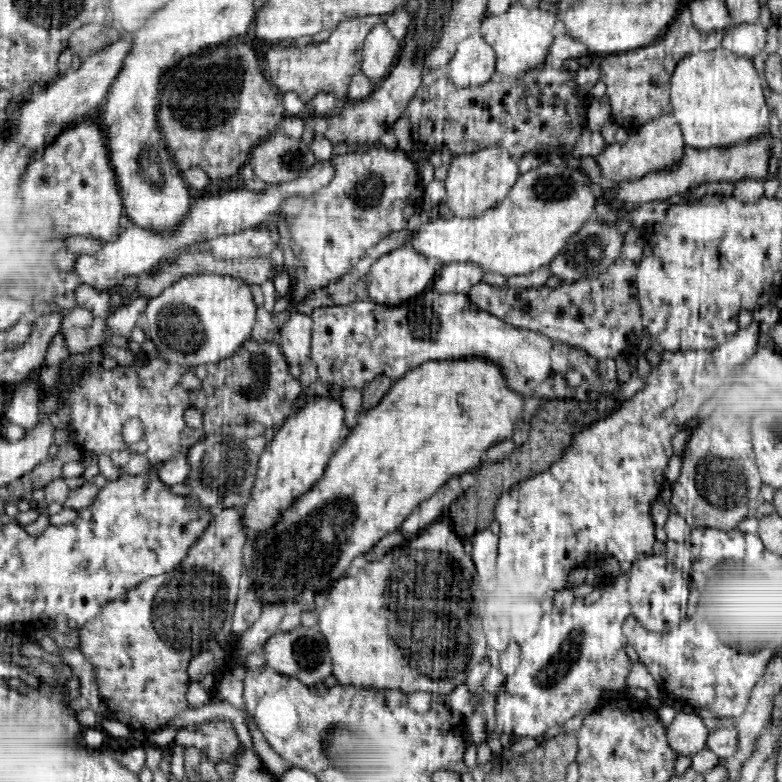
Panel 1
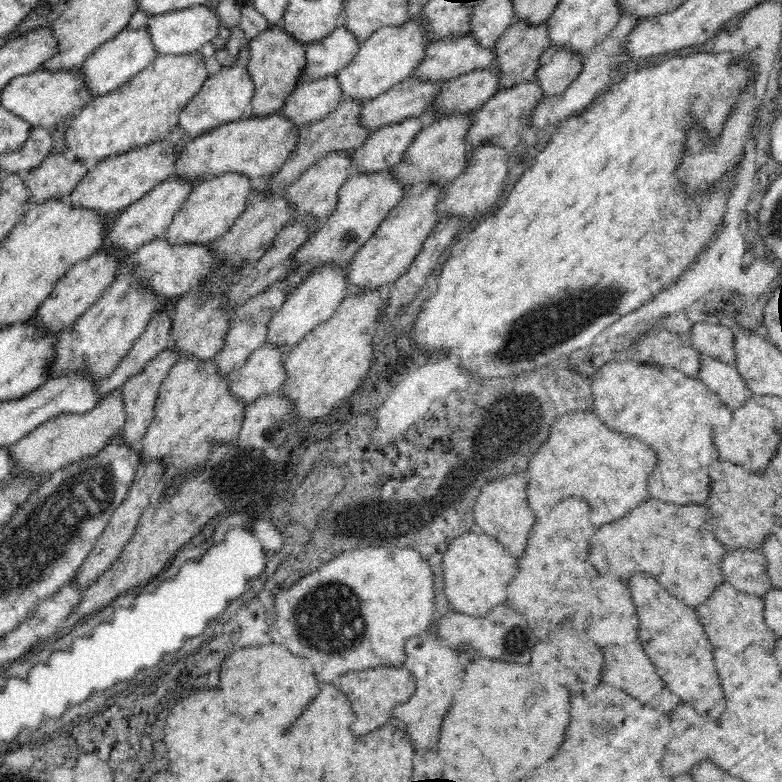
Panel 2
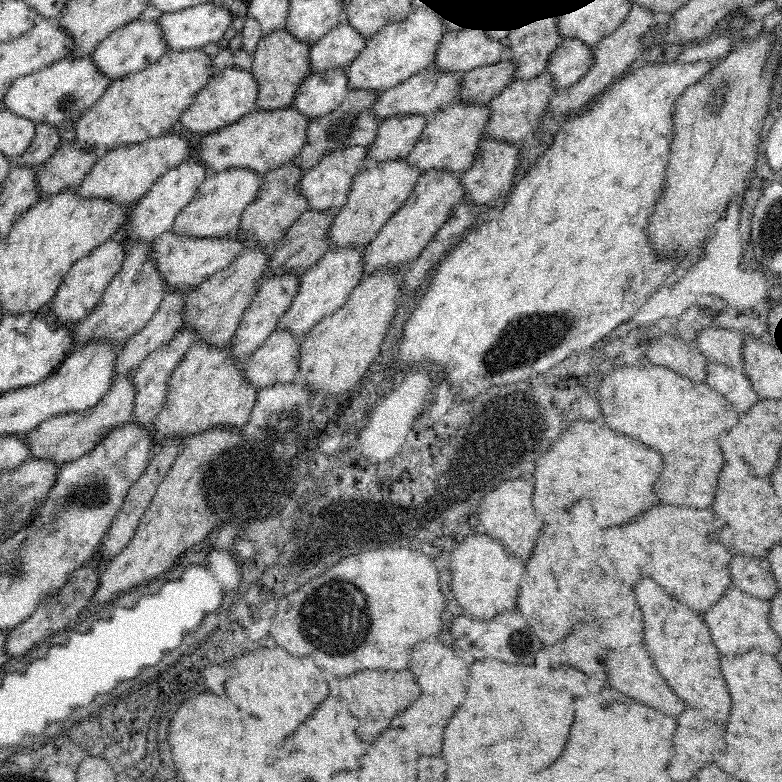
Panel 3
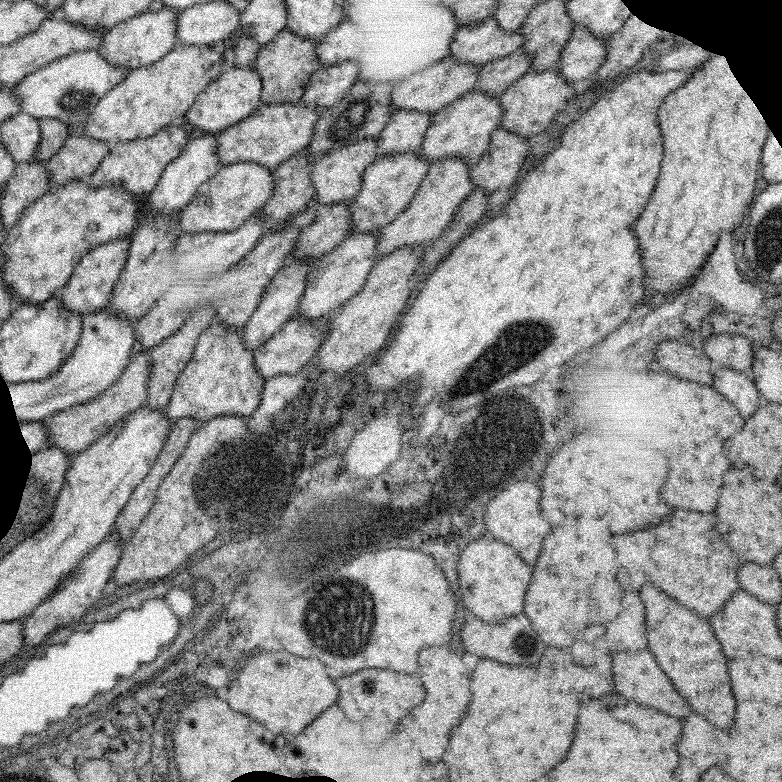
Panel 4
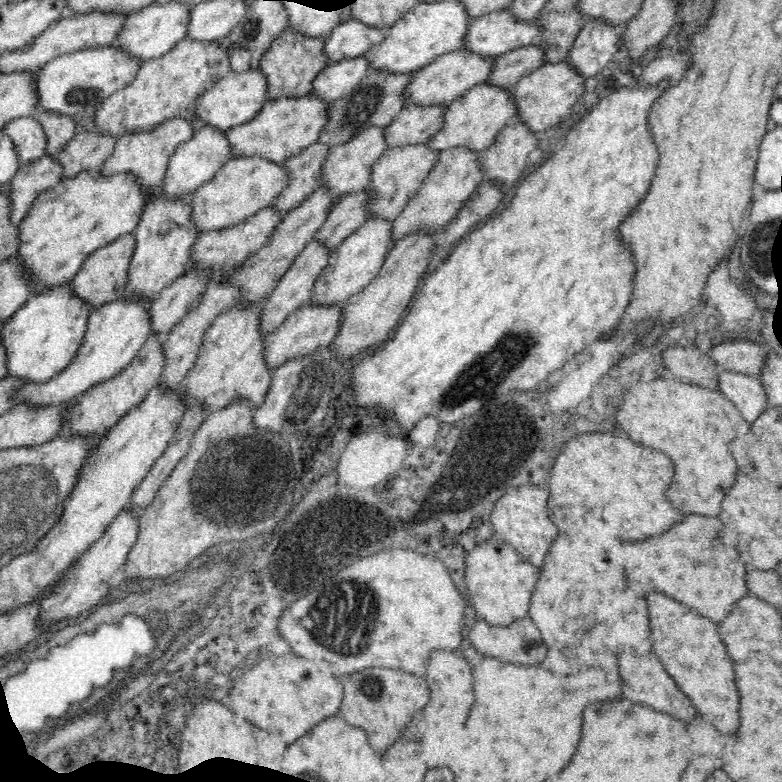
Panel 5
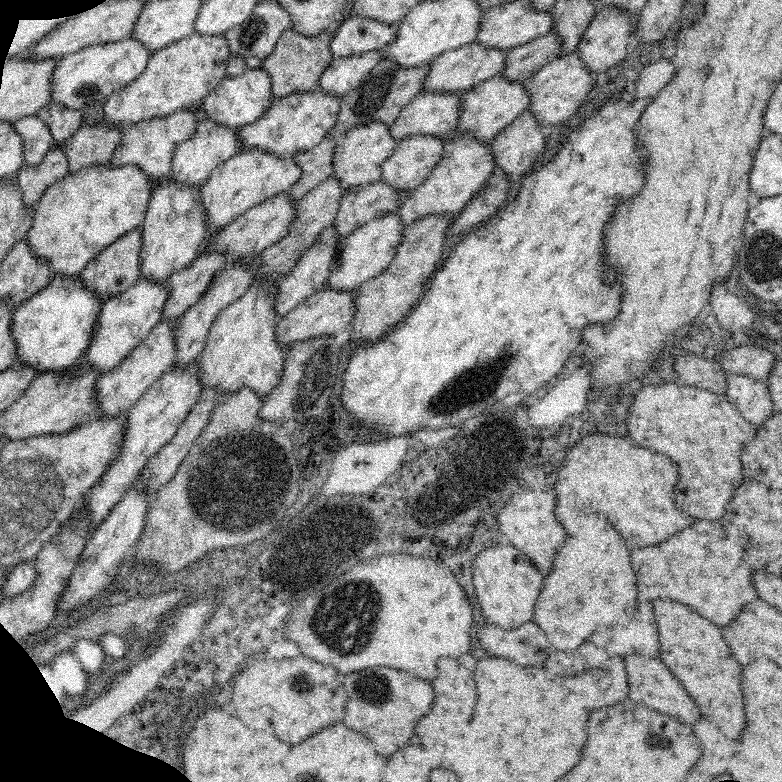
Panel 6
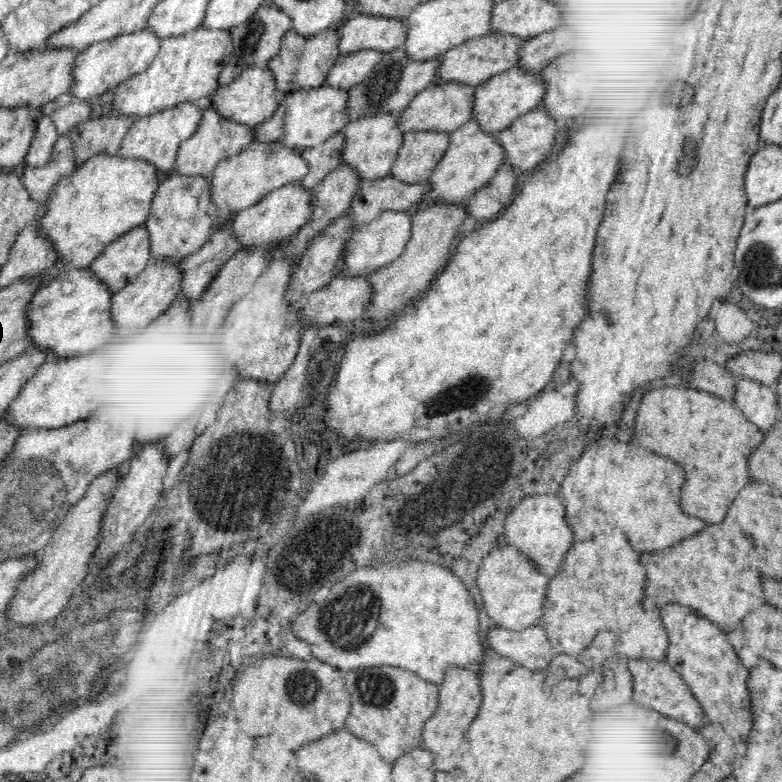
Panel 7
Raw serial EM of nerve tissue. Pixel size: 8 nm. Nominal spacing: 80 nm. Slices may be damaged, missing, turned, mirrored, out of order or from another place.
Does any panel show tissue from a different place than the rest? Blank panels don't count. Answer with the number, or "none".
1

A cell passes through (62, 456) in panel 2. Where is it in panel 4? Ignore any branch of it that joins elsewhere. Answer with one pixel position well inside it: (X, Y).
(73, 430)

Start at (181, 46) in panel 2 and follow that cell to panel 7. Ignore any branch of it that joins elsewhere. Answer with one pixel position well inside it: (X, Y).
(238, 1)

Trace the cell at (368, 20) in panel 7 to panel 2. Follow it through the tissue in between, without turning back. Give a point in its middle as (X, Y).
(328, 57)

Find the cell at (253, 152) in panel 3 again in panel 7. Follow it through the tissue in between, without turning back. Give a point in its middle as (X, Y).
(306, 118)

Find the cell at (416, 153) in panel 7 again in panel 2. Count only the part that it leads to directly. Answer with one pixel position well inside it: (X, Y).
(365, 200)

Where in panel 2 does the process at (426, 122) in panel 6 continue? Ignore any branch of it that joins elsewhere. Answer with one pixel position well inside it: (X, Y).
(384, 148)

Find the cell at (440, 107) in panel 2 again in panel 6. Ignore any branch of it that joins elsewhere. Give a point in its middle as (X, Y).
(522, 62)

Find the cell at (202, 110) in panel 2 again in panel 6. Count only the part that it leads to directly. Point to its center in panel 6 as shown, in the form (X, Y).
(238, 101)

